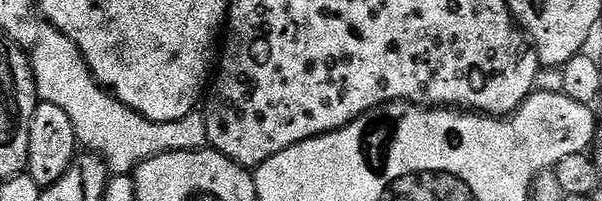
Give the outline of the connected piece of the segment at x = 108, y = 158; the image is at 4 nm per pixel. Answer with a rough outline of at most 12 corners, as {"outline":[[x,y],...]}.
{"outline":[[40,27],[38,99],[125,176],[208,147],[202,111],[155,124],[95,81],[78,46]]}

